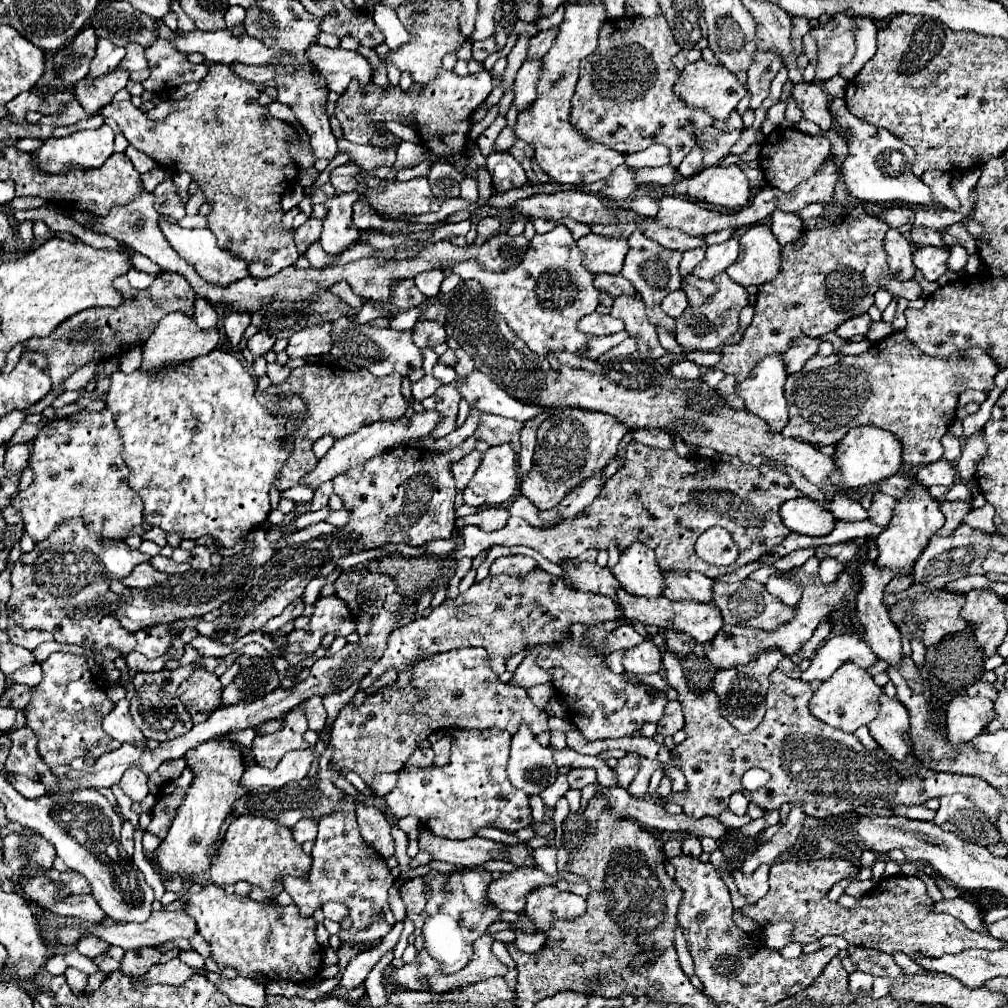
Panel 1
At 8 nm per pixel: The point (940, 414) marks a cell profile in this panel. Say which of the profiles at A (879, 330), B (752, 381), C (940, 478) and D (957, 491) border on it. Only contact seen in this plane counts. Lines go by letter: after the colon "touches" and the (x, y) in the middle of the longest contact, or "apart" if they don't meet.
A: touches (883, 338)
B: touches (786, 403)
C: touches (931, 462)
D: apart

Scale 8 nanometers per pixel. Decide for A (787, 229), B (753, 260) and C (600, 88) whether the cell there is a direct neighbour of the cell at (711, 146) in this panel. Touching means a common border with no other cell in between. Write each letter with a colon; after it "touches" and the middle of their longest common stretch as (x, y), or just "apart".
A: apart
B: apart
C: touches (700, 130)

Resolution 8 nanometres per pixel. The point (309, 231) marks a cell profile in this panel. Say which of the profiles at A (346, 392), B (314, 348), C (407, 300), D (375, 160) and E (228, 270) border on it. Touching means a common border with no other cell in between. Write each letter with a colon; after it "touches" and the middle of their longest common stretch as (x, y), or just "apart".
A: apart
B: apart
C: apart
D: apart
E: apart

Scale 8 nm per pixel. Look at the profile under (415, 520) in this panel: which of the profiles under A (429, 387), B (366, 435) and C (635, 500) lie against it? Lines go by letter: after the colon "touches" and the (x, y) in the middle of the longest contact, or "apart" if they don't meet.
A: apart
B: touches (361, 464)
C: touches (436, 539)

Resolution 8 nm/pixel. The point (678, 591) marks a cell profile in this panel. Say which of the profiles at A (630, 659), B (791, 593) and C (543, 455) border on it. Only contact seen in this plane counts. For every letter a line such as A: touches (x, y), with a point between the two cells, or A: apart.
A: apart
B: apart
C: apart

